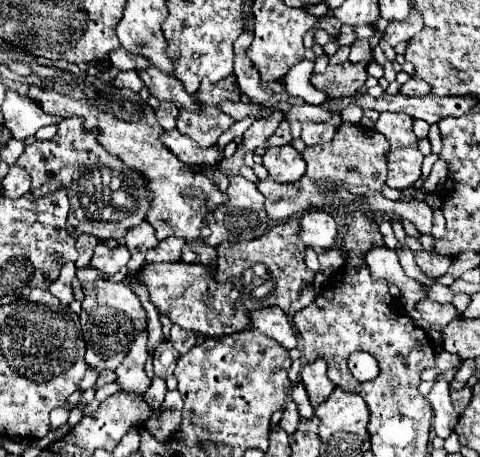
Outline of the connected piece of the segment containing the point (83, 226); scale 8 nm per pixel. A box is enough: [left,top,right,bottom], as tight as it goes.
[17,117,149,239]

